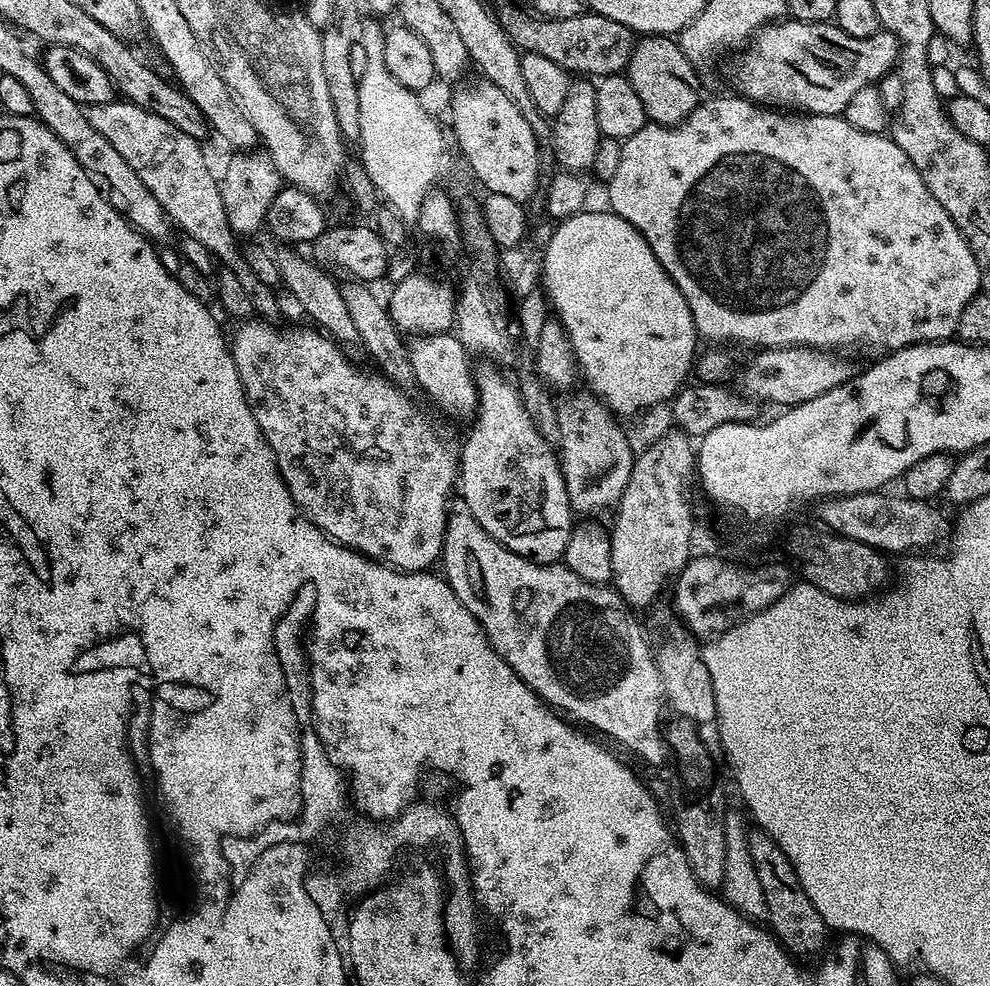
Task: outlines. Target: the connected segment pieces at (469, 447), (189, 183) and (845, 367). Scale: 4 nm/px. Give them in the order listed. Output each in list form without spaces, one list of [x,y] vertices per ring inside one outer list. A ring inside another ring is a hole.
[[[492,368],[479,372],[474,376],[477,406],[472,429],[458,456],[459,495],[499,544],[537,564],[557,563],[574,527],[557,453],[534,426],[519,391]]]
[[[114,98],[110,103],[89,105],[86,114],[90,126],[98,134],[102,134],[129,163],[134,174],[138,175],[146,188],[154,194],[154,198],[158,199],[169,219],[179,229],[181,227],[185,235],[206,246],[217,261],[231,270],[241,283],[253,313],[268,323],[279,323],[283,317],[276,306],[275,289],[259,281],[258,274],[246,262],[238,244],[236,248],[238,242],[235,233],[232,233],[226,222],[219,179],[208,166],[197,137],[182,132],[168,120],[120,98]]]
[[[797,346],[795,348],[762,348],[755,353],[757,356],[745,366],[740,372],[739,391],[745,397],[756,402],[765,400],[768,404],[780,404],[779,406],[791,406],[801,404],[807,400],[818,398],[818,394],[826,394],[830,390],[838,388],[842,382],[846,382],[854,375],[854,367],[848,360],[843,360],[843,355],[833,354],[828,350],[818,348],[806,348]]]

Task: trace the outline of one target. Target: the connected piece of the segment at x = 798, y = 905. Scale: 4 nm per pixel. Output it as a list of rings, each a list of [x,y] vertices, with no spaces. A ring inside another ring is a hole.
[[[759,830],[746,838],[750,848],[750,855],[754,858],[755,873],[762,882],[762,891],[766,898],[767,927],[773,936],[784,945],[784,949],[793,957],[816,956],[824,948],[824,939],[830,932],[829,925],[825,924],[824,916],[818,914],[816,901],[808,896],[808,889],[800,881],[800,875],[794,874],[794,865],[790,858],[773,839]]]

